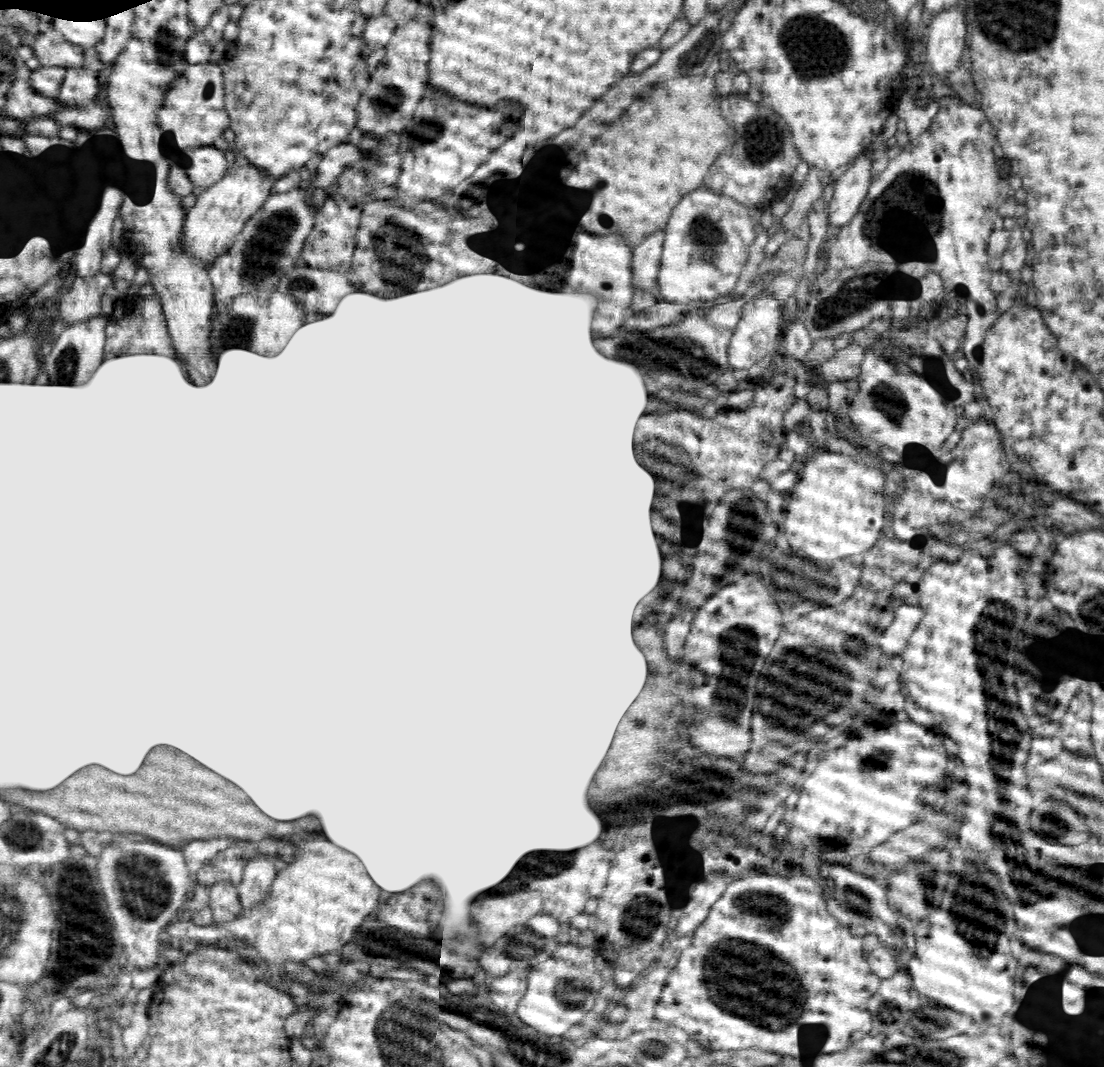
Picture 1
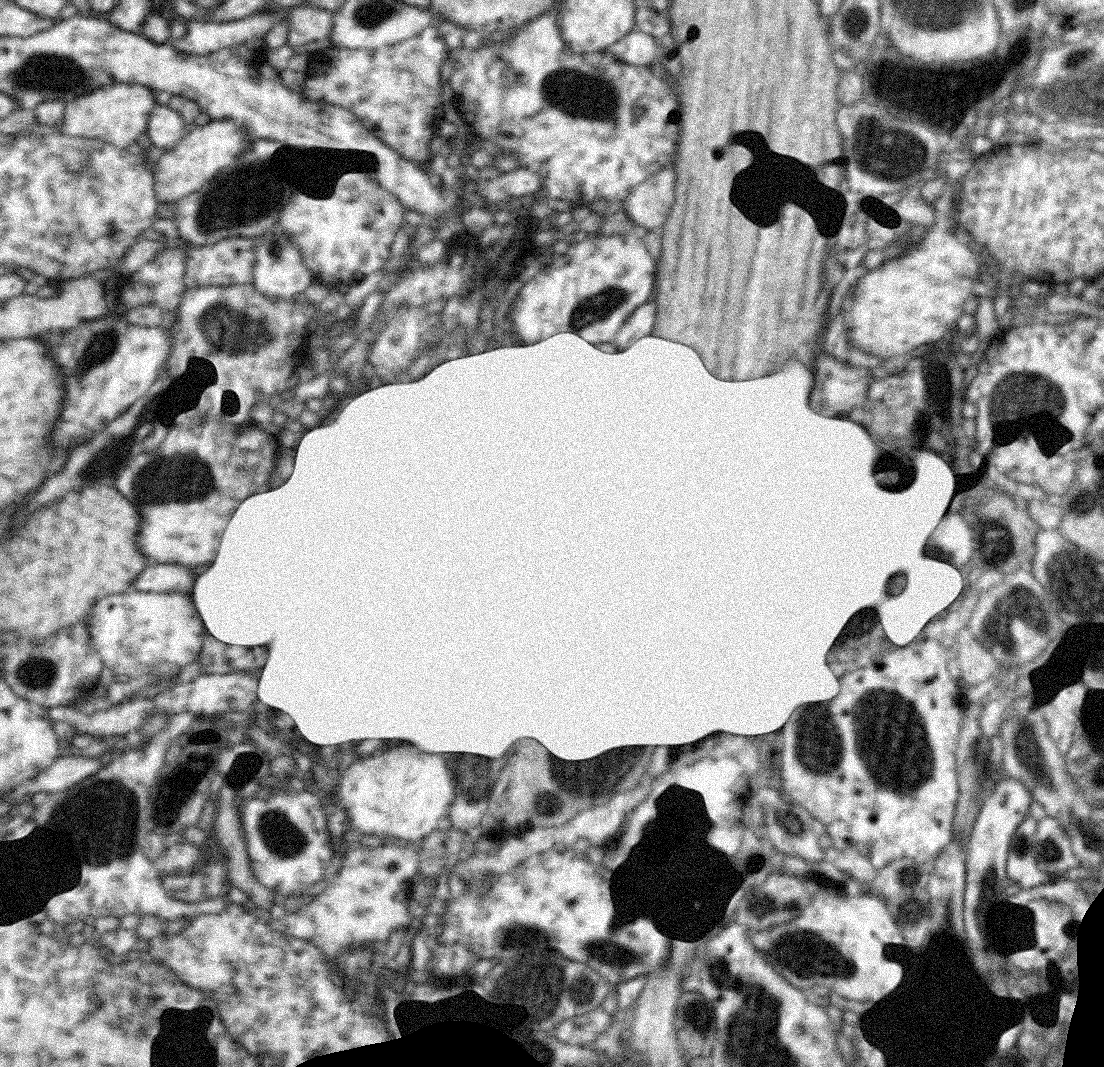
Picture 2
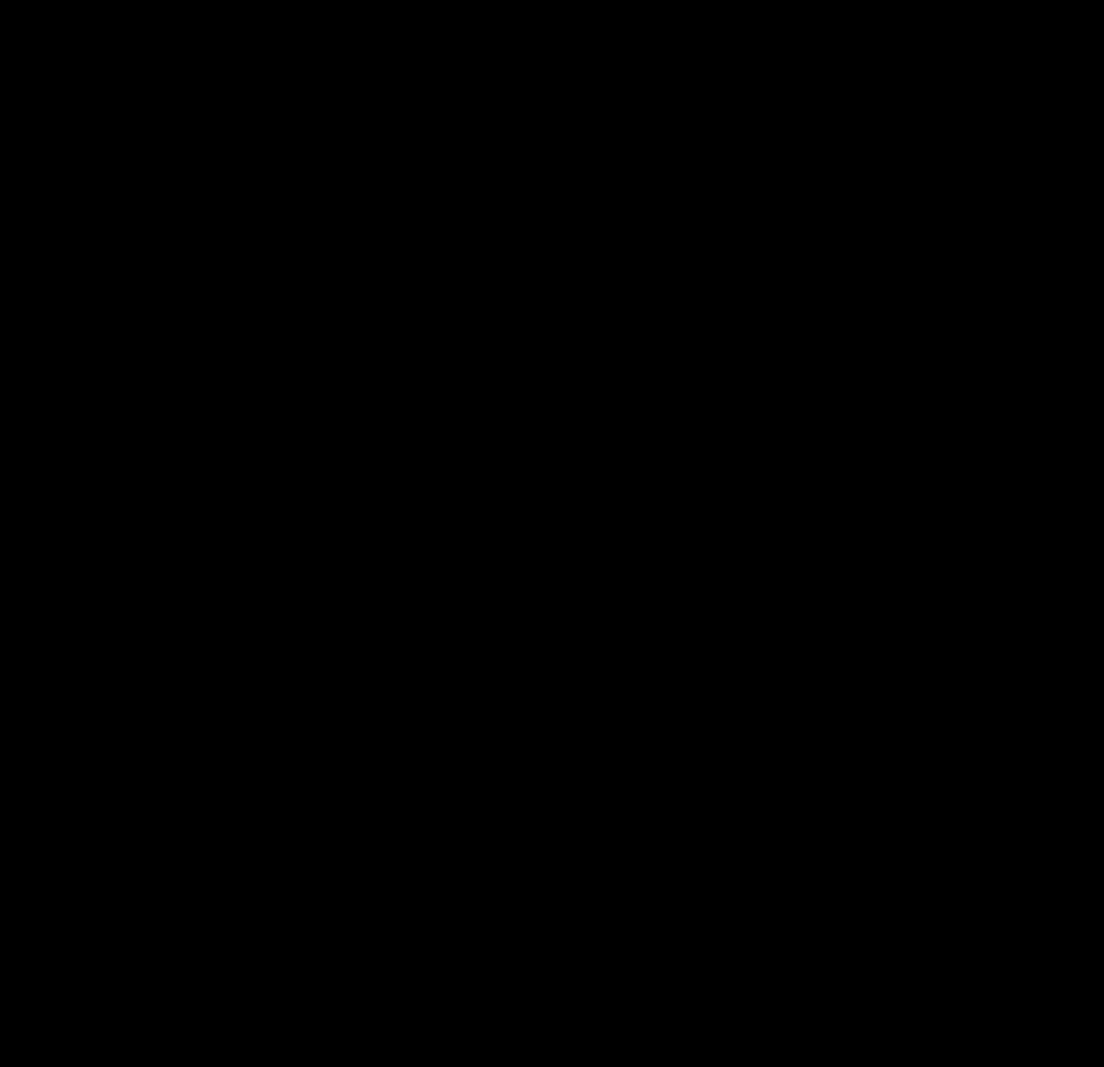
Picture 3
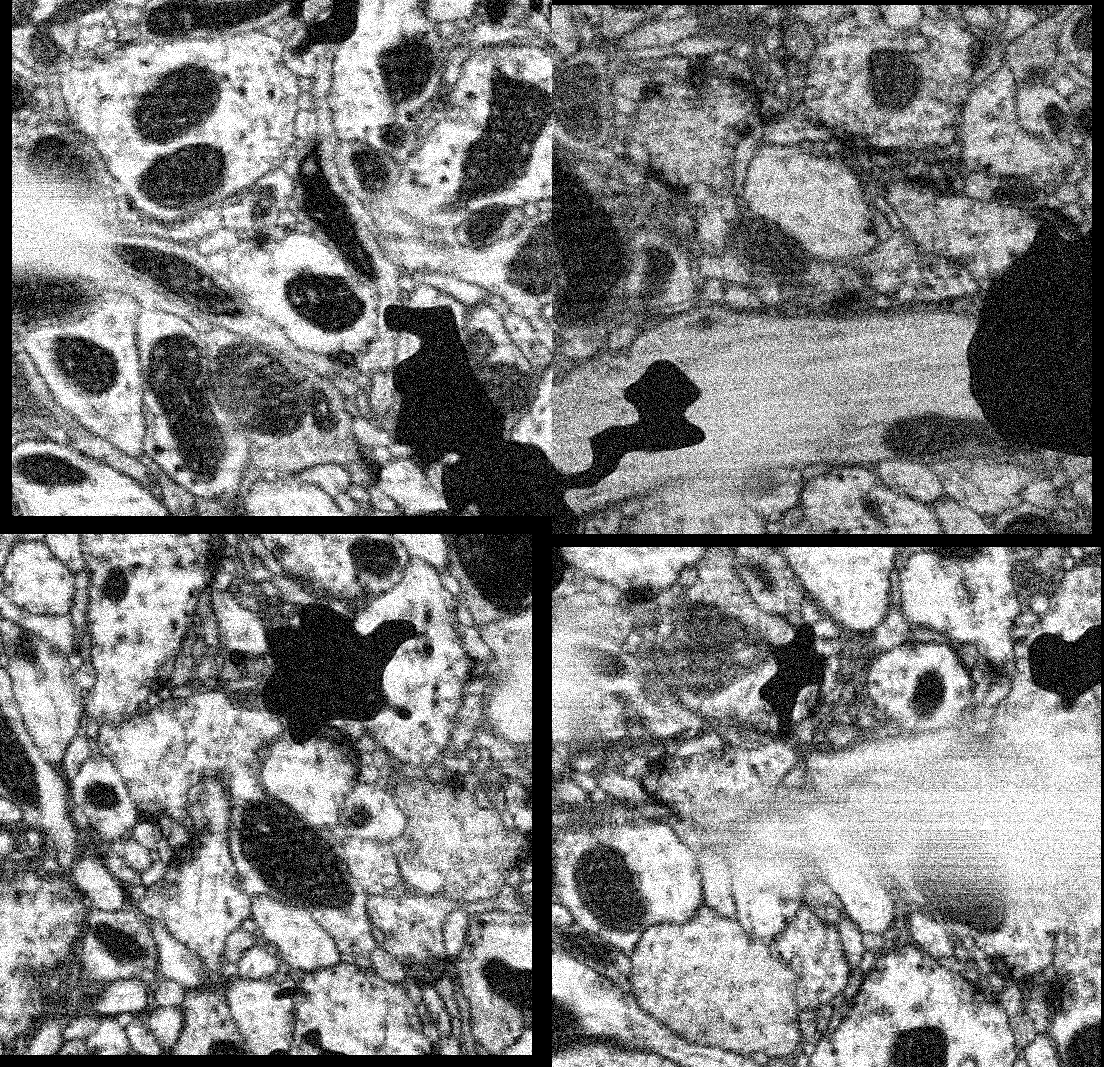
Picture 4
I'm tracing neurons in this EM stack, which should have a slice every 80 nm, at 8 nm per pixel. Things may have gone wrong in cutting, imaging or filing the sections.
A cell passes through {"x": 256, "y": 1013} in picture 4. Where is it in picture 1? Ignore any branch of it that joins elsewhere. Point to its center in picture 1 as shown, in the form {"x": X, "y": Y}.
{"x": 193, "y": 113}

